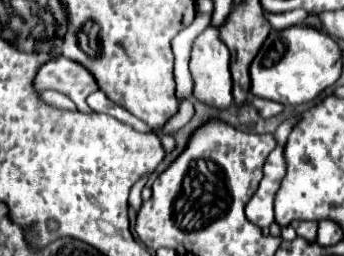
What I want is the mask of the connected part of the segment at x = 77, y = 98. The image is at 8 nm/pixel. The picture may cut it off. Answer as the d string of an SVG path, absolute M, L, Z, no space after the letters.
M57 58L47 62L35 76L37 92L43 92L43 90L63 92L77 104L77 110L83 110L83 112L87 110L85 98L97 88L99 86L93 74L85 66L69 58Z

